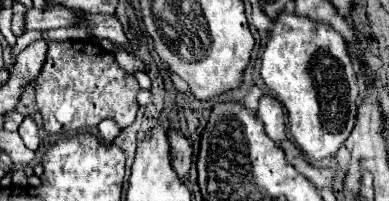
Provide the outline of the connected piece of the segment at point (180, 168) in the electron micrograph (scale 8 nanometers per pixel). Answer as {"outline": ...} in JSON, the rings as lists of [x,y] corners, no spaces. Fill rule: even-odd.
{"outline":[[[170,130],[170,146],[172,146],[172,168],[184,180],[192,166],[192,146],[184,138],[184,134],[176,130]]]}

